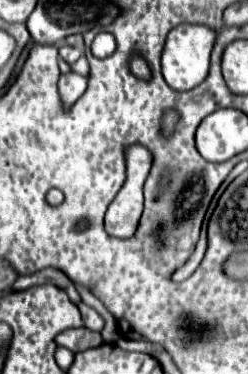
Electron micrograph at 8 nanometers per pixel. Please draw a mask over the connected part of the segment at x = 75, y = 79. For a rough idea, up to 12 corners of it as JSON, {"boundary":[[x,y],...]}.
{"boundary":[[75,72],[59,78],[63,108],[71,108],[87,88]]}

